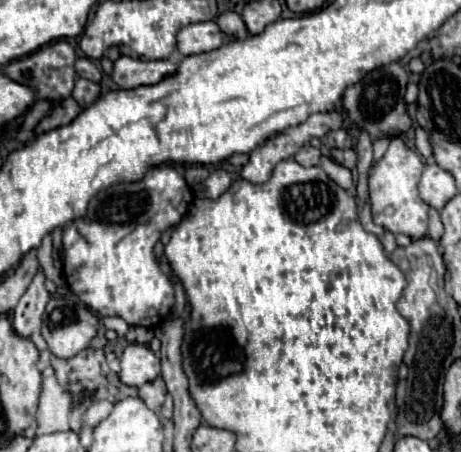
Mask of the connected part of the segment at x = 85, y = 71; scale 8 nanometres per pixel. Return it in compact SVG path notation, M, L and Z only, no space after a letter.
M80 57L76 59L76 73L84 79L90 79L90 81L100 81L102 79L102 71L88 59L88 57Z

